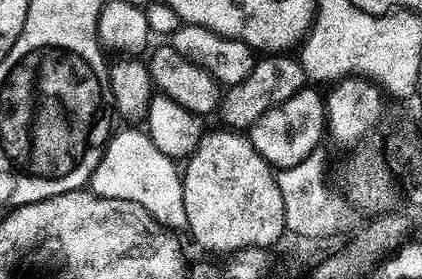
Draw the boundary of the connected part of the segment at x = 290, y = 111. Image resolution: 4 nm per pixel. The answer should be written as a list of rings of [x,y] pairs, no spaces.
[[[314,88],[301,90],[288,100],[278,103],[260,116],[256,124],[252,124],[248,131],[250,142],[260,152],[265,162],[278,170],[300,163],[317,146],[323,145],[324,135],[328,130],[326,120],[326,104],[323,95],[317,94]]]

